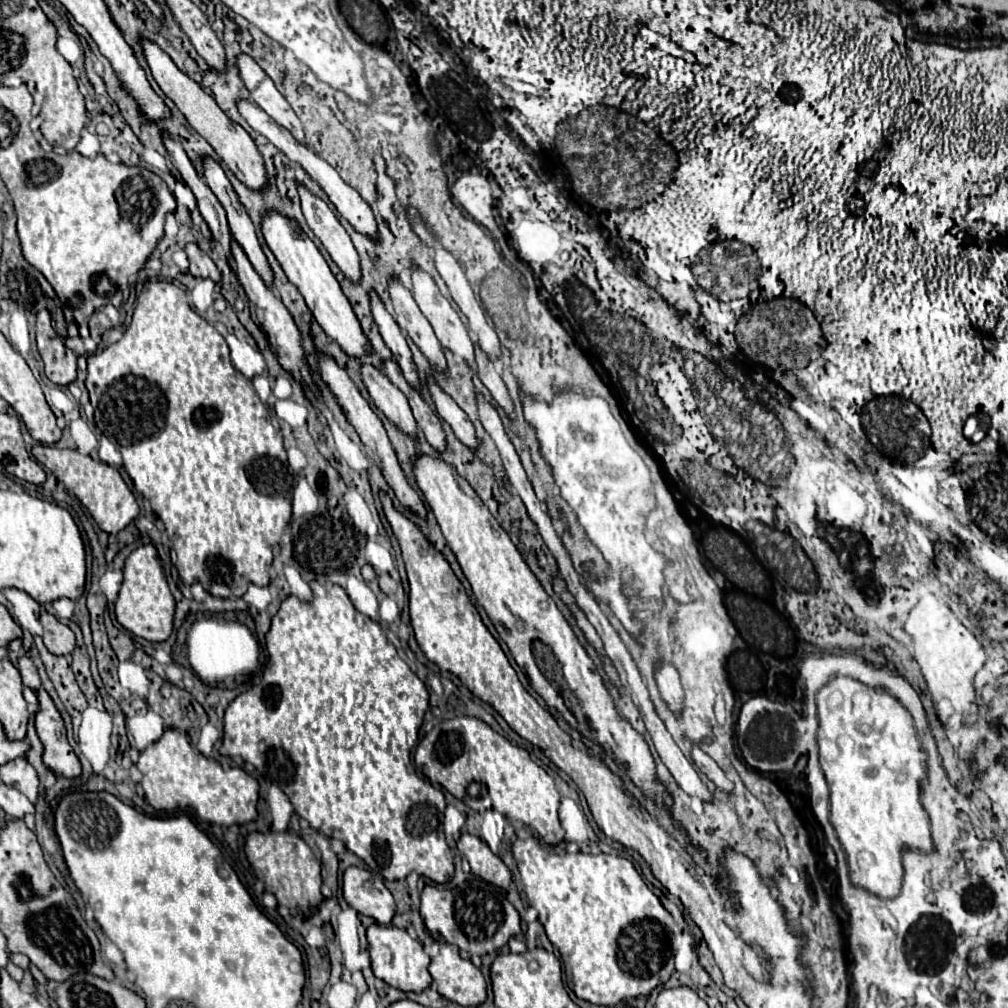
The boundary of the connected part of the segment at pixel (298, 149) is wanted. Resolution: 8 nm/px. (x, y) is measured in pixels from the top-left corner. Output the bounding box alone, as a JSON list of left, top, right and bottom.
[239,101,381,243]

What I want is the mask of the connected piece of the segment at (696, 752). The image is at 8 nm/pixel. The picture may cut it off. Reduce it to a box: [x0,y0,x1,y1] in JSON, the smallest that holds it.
[691,745,733,791]

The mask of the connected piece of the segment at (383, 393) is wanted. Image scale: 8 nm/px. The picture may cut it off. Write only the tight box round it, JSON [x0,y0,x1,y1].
[361,365,417,439]

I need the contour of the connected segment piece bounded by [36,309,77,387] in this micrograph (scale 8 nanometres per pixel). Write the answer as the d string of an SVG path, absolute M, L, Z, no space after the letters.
M47 309L39 311L36 316L36 343L45 363L45 375L51 383L67 387L77 376L77 355L65 349L63 339L51 327Z

